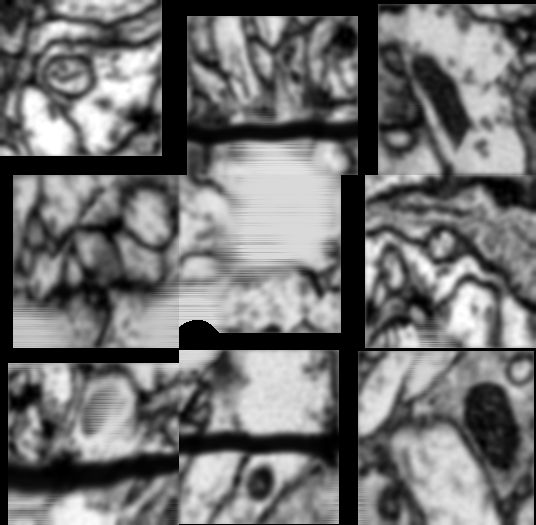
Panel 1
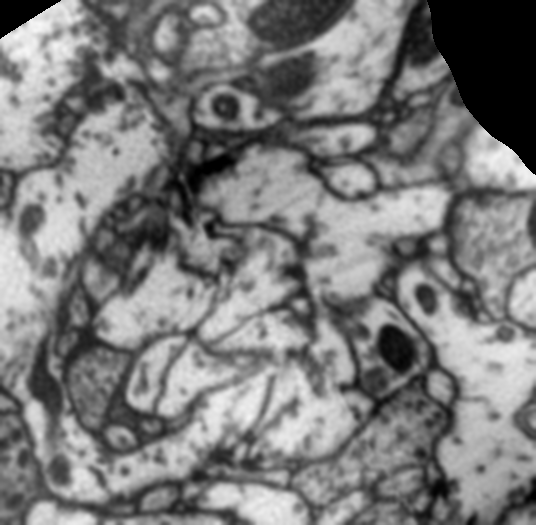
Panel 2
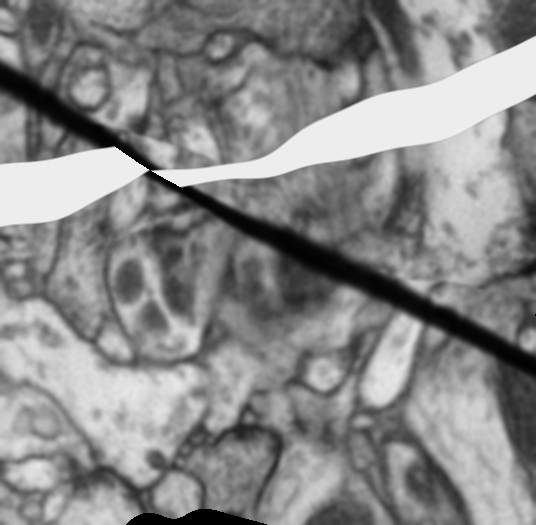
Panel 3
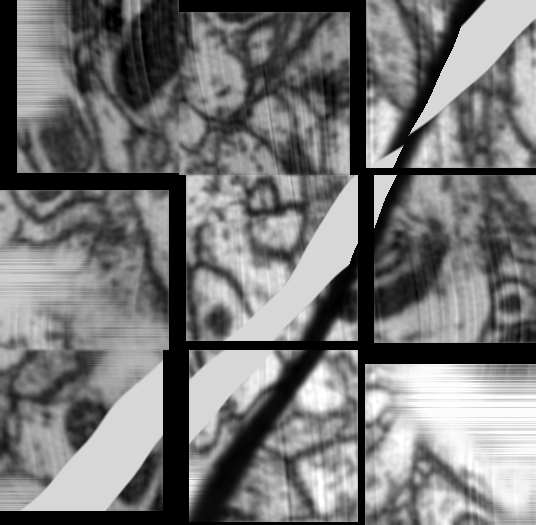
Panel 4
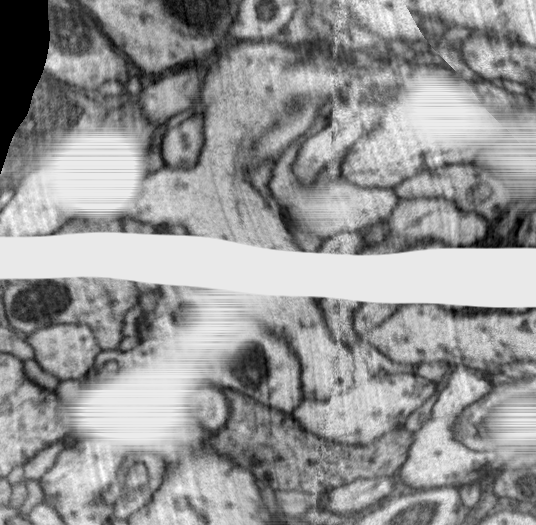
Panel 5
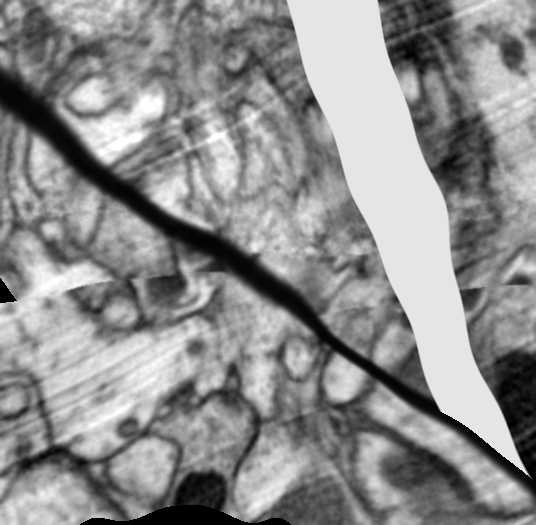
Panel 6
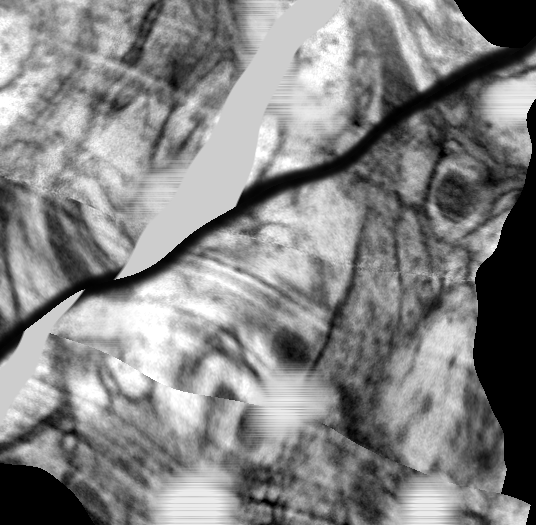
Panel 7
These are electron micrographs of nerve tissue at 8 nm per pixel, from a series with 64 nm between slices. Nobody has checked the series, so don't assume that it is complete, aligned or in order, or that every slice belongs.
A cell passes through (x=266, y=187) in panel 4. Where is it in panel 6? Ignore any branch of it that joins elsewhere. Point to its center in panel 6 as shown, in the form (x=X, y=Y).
(x=265, y=154)

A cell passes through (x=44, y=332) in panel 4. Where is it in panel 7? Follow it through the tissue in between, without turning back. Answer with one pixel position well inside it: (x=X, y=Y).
(x=428, y=390)

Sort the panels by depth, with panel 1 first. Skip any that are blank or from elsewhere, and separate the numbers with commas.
1, 3, 6, 2, 5, 7, 4

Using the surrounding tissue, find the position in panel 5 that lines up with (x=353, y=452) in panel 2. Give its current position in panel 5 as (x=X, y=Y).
(x=339, y=449)

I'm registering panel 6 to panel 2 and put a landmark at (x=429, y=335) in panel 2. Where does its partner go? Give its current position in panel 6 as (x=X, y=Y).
(x=169, y=334)

